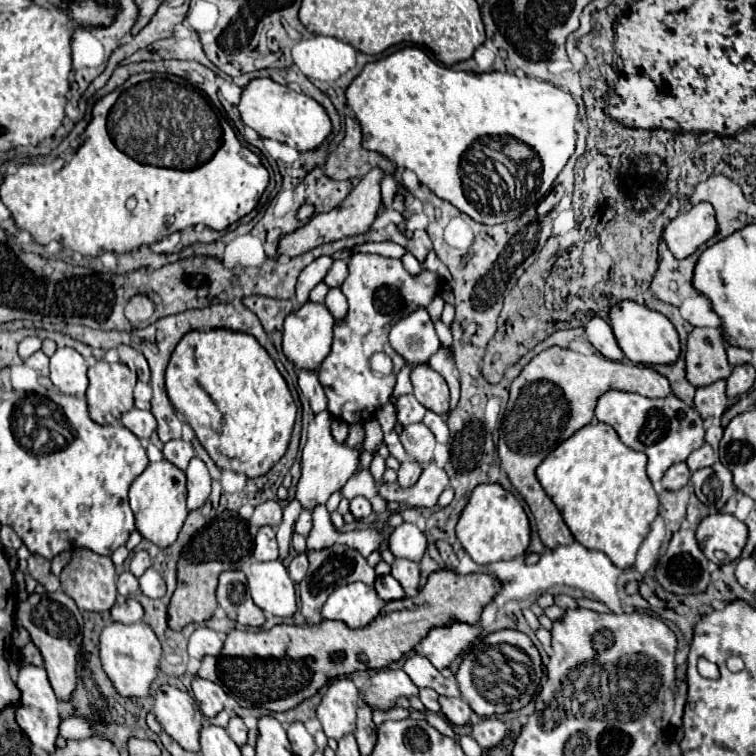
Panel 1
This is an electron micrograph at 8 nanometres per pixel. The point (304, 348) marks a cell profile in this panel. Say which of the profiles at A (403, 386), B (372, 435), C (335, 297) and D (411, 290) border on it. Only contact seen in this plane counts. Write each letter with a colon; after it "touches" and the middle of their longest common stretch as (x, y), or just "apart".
A: apart
B: apart
C: touches (329, 311)
D: touches (330, 347)

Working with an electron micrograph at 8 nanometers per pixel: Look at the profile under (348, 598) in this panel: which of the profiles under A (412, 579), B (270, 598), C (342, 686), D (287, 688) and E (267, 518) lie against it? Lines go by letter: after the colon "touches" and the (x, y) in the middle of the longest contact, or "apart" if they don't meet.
A: apart
B: apart
C: apart
D: touches (355, 628)
E: apart

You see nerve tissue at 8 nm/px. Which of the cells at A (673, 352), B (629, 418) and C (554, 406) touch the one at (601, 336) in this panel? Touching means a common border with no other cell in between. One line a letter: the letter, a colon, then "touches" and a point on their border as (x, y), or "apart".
A: touches (616, 341)
B: apart
C: touches (612, 359)

